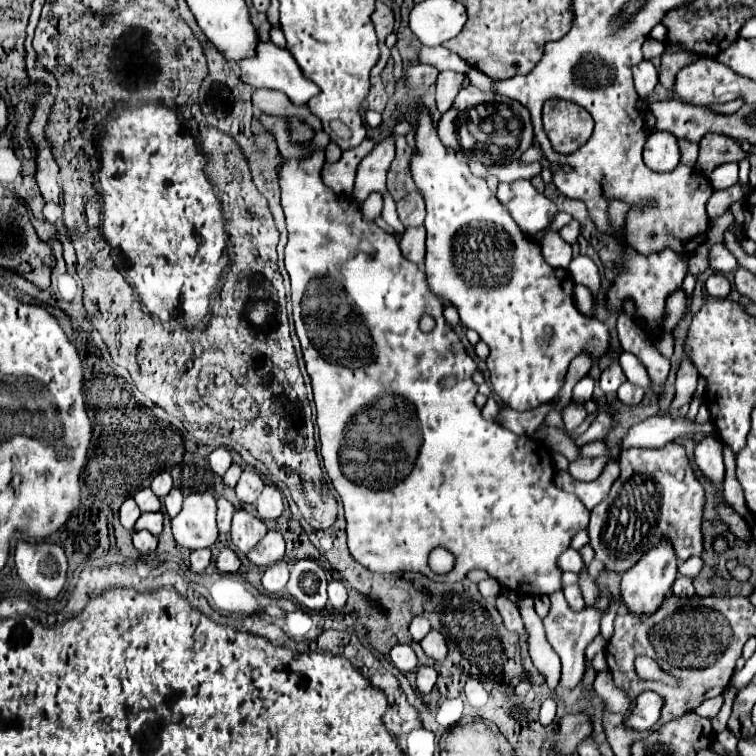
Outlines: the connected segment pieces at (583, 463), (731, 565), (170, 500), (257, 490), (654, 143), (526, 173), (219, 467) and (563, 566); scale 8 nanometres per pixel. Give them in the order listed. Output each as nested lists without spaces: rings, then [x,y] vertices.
[[[580,457],[576,461],[572,461],[568,465],[568,473],[574,477],[574,479],[582,479],[582,481],[592,481],[600,475],[604,463],[608,461],[608,457],[594,457],[594,459],[588,459],[588,457]]]
[[[728,561],[726,569],[728,569],[730,577],[736,579],[736,581],[748,581],[748,579],[750,579],[750,567],[740,565],[738,561]]]
[[[174,487],[174,489],[164,497],[164,509],[166,509],[166,513],[168,513],[170,517],[176,517],[178,511],[182,509],[182,501],[184,501],[182,491]]]
[[[244,471],[238,485],[236,485],[236,495],[242,503],[252,505],[260,497],[262,489],[264,489],[264,481],[260,479],[260,475],[254,473],[254,471]]]
[[[652,131],[644,145],[644,163],[652,171],[670,171],[680,163],[678,139],[668,131]]]
[[[508,163],[504,167],[490,167],[492,175],[496,175],[500,181],[516,181],[516,179],[532,179],[534,175],[540,175],[540,163]]]
[[[218,447],[218,449],[214,449],[214,451],[210,453],[208,461],[210,461],[212,471],[214,471],[216,475],[220,475],[220,477],[222,477],[222,475],[228,471],[228,467],[232,465],[232,455],[230,455],[230,451],[228,451],[228,449]]]
[[[568,547],[560,557],[558,557],[558,569],[560,571],[572,571],[572,573],[580,573],[584,571],[584,563],[580,559],[580,553],[572,547]]]

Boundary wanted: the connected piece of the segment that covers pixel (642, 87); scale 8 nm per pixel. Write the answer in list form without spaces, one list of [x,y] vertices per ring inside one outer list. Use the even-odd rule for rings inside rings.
[[[642,61],[640,65],[634,67],[634,87],[642,99],[646,99],[656,85],[658,85],[658,73],[650,61]]]

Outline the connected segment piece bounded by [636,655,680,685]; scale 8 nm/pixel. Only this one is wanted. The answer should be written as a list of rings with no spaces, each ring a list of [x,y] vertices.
[[[636,657],[636,673],[638,677],[646,679],[646,681],[662,681],[668,685],[678,685],[678,677],[674,677],[672,673],[666,673],[654,659],[650,657]]]

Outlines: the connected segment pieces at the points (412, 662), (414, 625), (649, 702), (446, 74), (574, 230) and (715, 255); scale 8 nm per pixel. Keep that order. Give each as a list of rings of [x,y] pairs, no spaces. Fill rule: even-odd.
[[[396,645],[390,653],[392,657],[392,663],[402,671],[402,673],[408,673],[408,671],[414,671],[418,661],[416,661],[416,653],[412,651],[410,645]]]
[[[414,617],[410,623],[410,635],[414,641],[422,641],[426,637],[426,633],[430,631],[430,623],[426,617]]]
[[[642,691],[636,697],[632,713],[624,719],[624,727],[634,731],[648,731],[652,725],[658,723],[662,707],[664,707],[664,697],[660,697],[654,691]]]
[[[442,71],[436,81],[436,107],[441,114],[452,107],[454,99],[462,85],[464,85],[464,73],[458,71]]]
[[[570,221],[566,227],[560,229],[560,237],[562,237],[564,241],[568,241],[570,245],[576,243],[578,233],[580,233],[580,223],[578,223],[578,221]]]
[[[716,243],[710,247],[710,267],[720,273],[734,271],[738,267],[738,261],[734,253],[726,247],[726,243]]]

